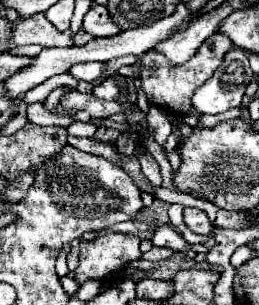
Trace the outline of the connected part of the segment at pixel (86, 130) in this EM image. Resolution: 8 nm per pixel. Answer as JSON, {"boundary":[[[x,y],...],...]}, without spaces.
{"boundary":[[[73,121],[73,123],[67,127],[67,133],[69,133],[69,135],[75,135],[75,137],[93,137],[95,131],[97,131],[97,125],[95,125],[95,123]]]}

